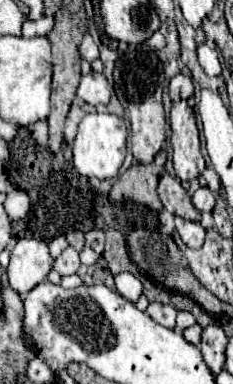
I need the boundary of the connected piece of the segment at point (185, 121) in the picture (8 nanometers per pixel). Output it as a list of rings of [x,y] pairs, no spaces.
[[[174,103],[170,111],[170,143],[174,151],[174,171],[182,181],[192,181],[202,175],[206,161],[200,149],[194,109],[186,103]]]

